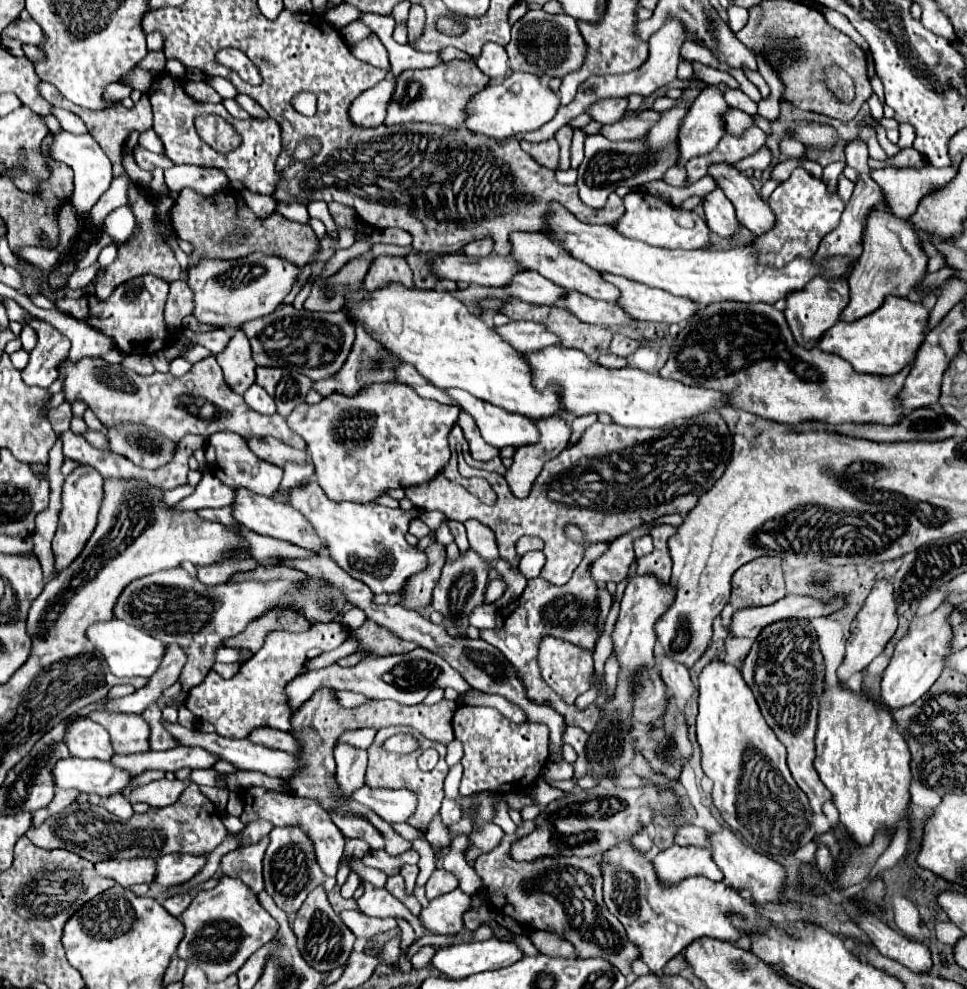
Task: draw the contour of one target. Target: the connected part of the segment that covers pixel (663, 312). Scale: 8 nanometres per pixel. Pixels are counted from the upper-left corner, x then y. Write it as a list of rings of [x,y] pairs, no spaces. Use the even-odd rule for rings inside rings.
[[[604,274],[604,278],[618,286],[618,290],[622,292],[622,302],[618,304],[636,320],[678,324],[682,320],[692,318],[698,312],[698,304],[690,298],[674,296],[670,292],[650,288],[646,284],[614,274]]]

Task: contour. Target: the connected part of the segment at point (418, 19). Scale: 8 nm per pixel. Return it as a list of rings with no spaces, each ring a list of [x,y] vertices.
[[[412,4],[410,16],[408,16],[408,40],[414,42],[414,38],[422,34],[422,28],[424,28],[424,8],[418,4]]]

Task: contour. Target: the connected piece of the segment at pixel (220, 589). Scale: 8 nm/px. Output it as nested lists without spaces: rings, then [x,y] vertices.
[[[184,568],[162,570],[146,578],[138,578],[130,586],[126,586],[124,594],[120,594],[116,602],[114,616],[146,630],[154,638],[162,638],[162,642],[166,644],[178,642],[186,650],[190,658],[182,670],[180,684],[184,692],[190,692],[212,670],[216,662],[214,652],[224,646],[228,638],[240,634],[252,620],[264,616],[272,608],[292,608],[310,624],[336,622],[338,616],[342,616],[350,608],[348,598],[336,586],[314,576],[306,578],[308,580],[304,584],[294,584],[290,580],[248,580],[236,584],[228,582],[218,586],[204,586]]]

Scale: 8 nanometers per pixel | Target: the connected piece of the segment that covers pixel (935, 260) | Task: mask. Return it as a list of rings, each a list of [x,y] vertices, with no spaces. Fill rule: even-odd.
[[[922,236],[920,242],[924,242],[924,252],[928,254],[928,268],[926,268],[926,274],[932,274],[932,272],[940,270],[940,268],[944,266],[944,256],[942,256],[940,252],[936,252],[936,248],[928,242],[926,236]]]

